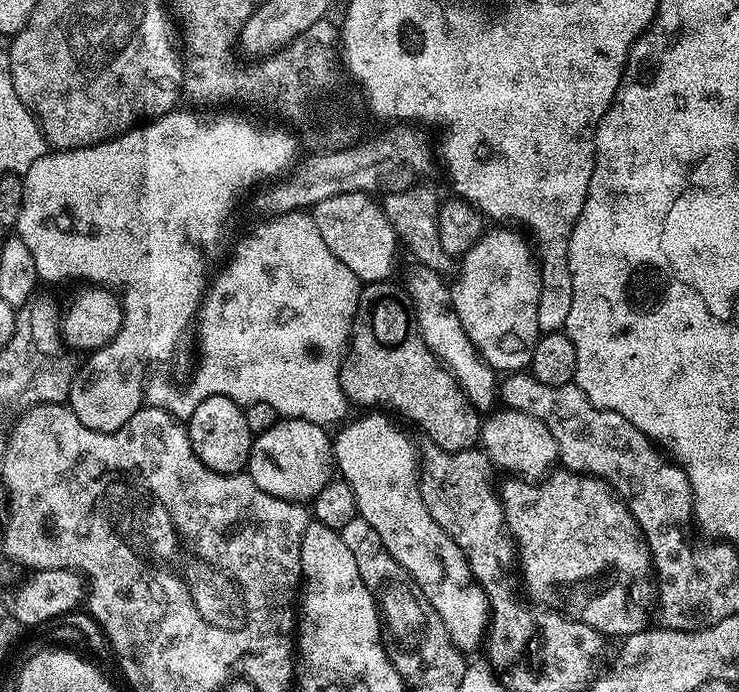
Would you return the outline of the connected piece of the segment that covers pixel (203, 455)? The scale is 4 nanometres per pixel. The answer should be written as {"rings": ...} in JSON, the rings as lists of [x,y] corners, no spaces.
{"rings":[[[211,396],[195,404],[191,410],[192,417],[186,420],[186,427],[190,446],[196,457],[215,472],[227,476],[243,473],[248,466],[248,456],[252,453],[254,439],[254,434],[246,422],[244,408],[225,396]]]}

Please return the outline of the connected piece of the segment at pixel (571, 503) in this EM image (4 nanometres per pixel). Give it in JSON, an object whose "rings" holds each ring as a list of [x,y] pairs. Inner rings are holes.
{"rings":[[[553,471],[551,474],[545,475],[539,482],[529,482],[524,478],[508,478],[510,480],[505,482],[504,489],[501,487],[498,492],[504,505],[504,522],[507,531],[510,533],[511,539],[512,536],[516,539],[516,548],[520,551],[520,572],[524,575],[524,588],[528,591],[529,598],[533,600],[531,603],[533,605],[541,604],[544,608],[553,608],[551,610],[553,613],[570,620],[582,622],[594,629],[595,632],[599,632],[608,638],[611,638],[611,636],[623,638],[635,632],[641,632],[643,628],[649,627],[651,620],[648,619],[651,618],[652,612],[654,616],[654,605],[658,600],[658,588],[654,583],[652,551],[648,549],[643,530],[634,518],[634,514],[628,509],[628,505],[600,477],[583,472],[559,471]]]}

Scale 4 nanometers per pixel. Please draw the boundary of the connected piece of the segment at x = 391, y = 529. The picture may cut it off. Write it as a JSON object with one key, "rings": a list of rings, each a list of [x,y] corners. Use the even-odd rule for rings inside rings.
{"rings":[[[364,414],[361,420],[353,424],[345,423],[339,429],[341,432],[334,436],[332,454],[335,467],[350,490],[354,490],[357,513],[363,520],[370,522],[374,530],[378,530],[378,538],[382,538],[388,553],[410,573],[412,581],[420,587],[422,594],[426,594],[430,606],[438,610],[438,618],[442,618],[456,649],[465,654],[476,652],[479,648],[481,651],[490,629],[488,595],[472,577],[460,547],[453,542],[450,534],[446,534],[446,530],[442,530],[442,526],[438,526],[438,522],[434,522],[434,518],[430,518],[430,510],[426,510],[426,502],[422,502],[417,445],[411,444],[407,434],[399,432],[387,418],[384,414]]]}

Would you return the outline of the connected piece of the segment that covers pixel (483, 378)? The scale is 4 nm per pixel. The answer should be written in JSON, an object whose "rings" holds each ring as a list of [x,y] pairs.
{"rings":[[[416,266],[408,276],[406,291],[412,299],[412,311],[416,321],[416,329],[422,334],[422,342],[426,342],[441,364],[451,372],[455,380],[460,383],[460,389],[477,410],[491,409],[498,400],[498,372],[492,368],[487,359],[481,357],[480,352],[470,342],[466,330],[462,330],[462,322],[458,322],[458,314],[452,308],[452,290],[441,273],[432,268]]]}

